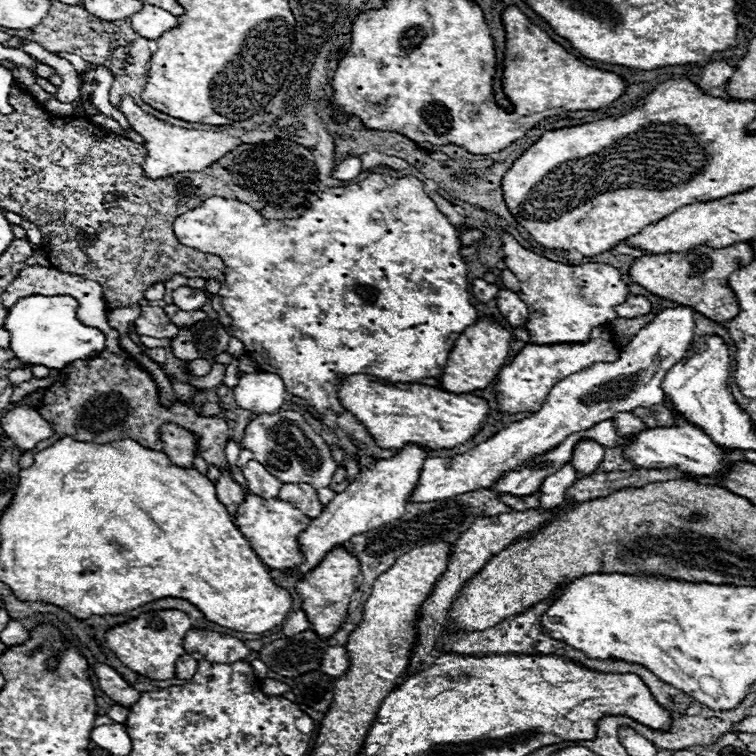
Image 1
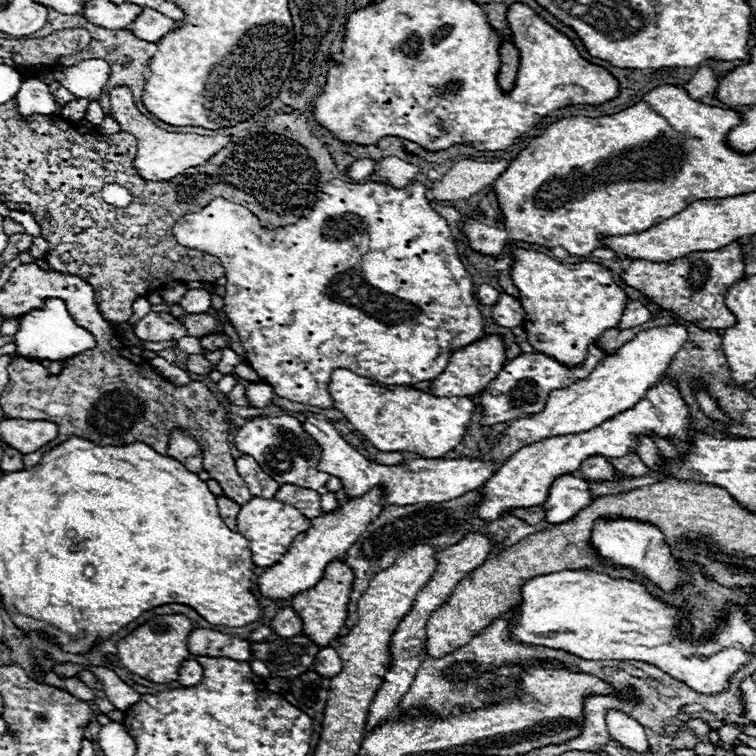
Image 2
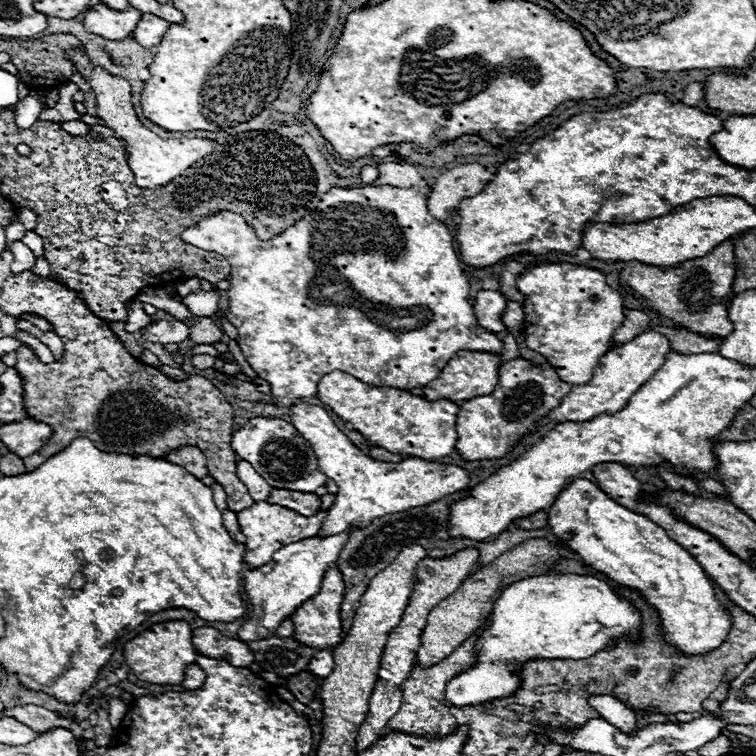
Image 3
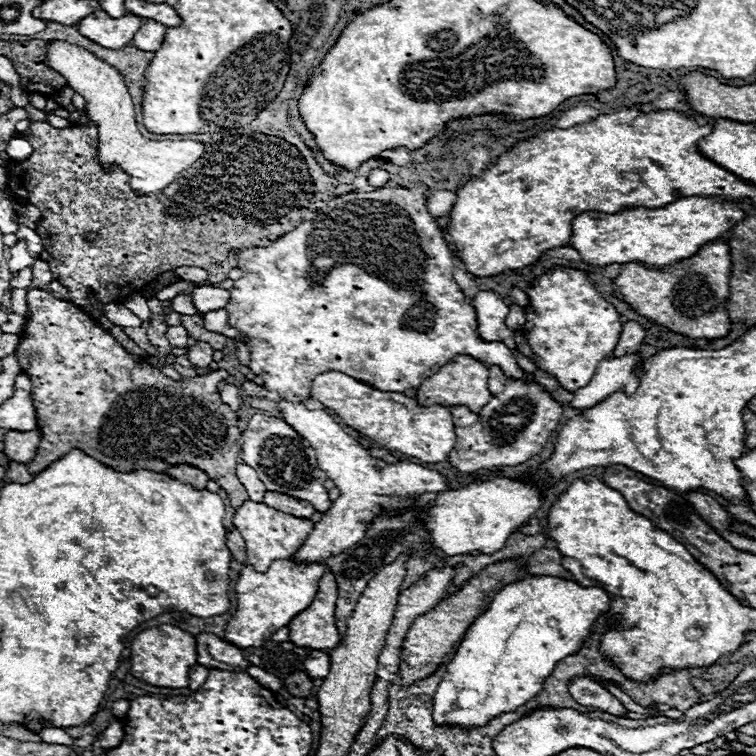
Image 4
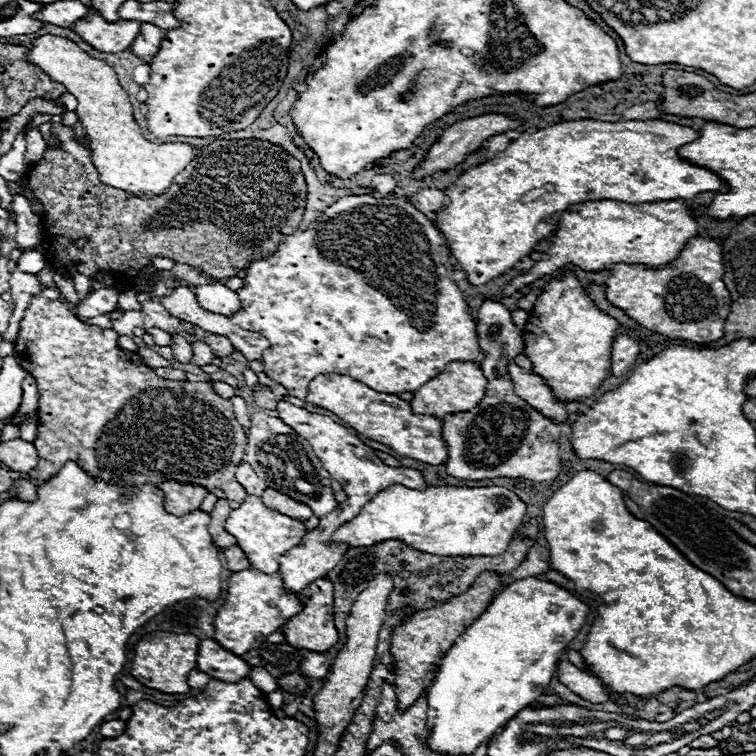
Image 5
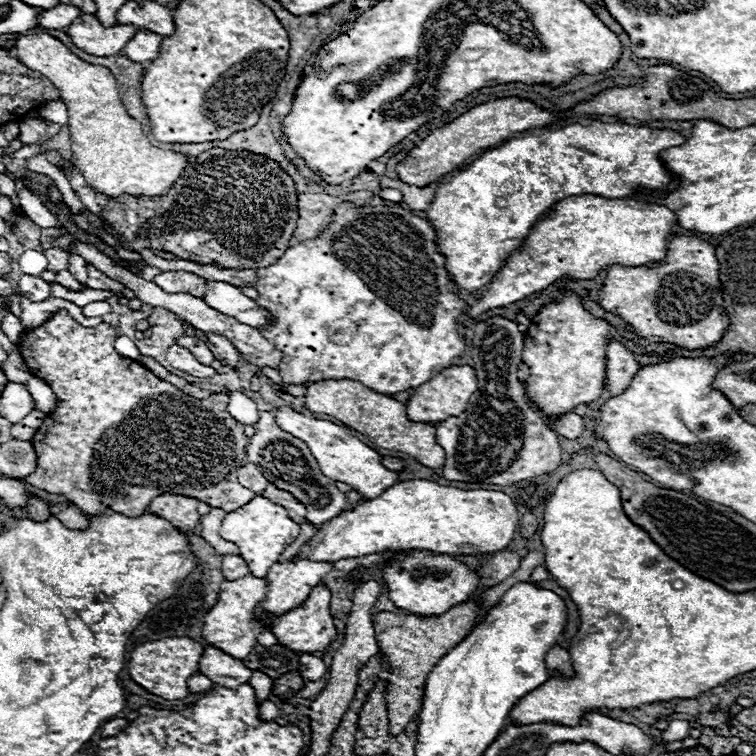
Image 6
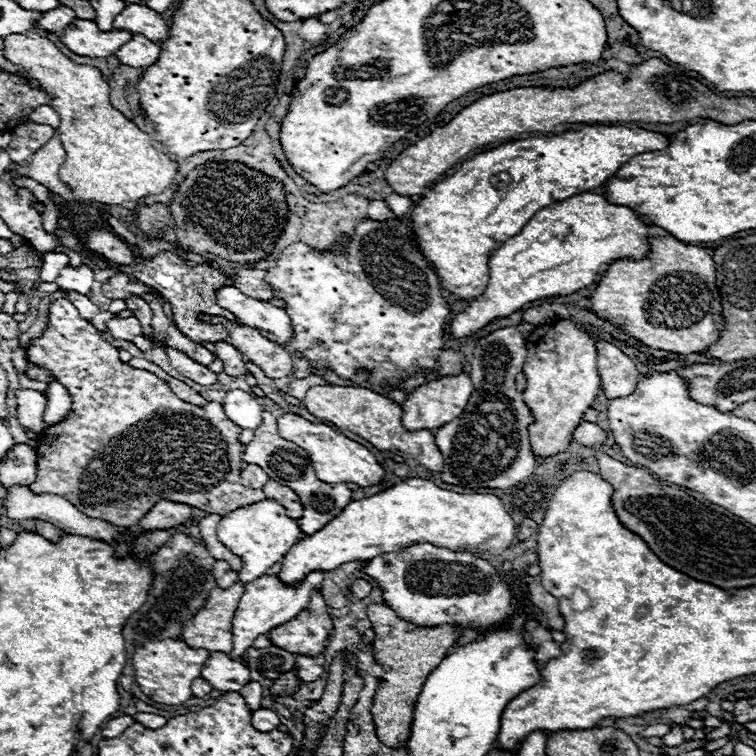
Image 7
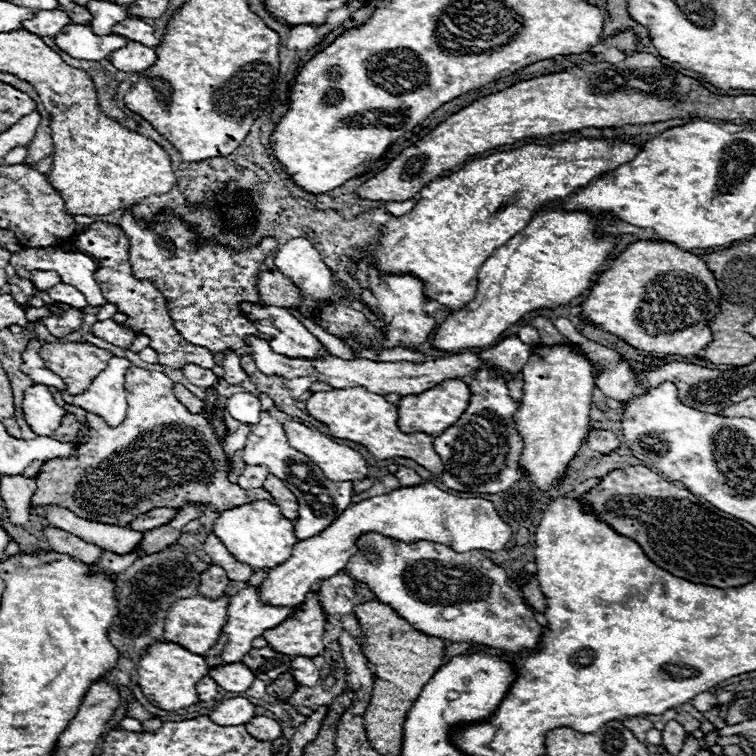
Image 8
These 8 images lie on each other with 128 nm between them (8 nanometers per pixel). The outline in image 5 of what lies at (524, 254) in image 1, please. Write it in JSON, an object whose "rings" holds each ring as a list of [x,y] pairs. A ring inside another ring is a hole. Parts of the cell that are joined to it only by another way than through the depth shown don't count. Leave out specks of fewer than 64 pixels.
{"rings":[[[562,276],[550,280],[546,290],[536,298],[534,310],[524,326],[524,354],[532,362],[532,372],[544,378],[544,382],[552,388],[554,396],[560,402],[572,402],[584,396],[592,396],[596,388],[602,384],[606,374],[610,372],[610,348],[614,344],[614,336],[618,330],[618,322],[604,314],[580,286],[576,276]]]}

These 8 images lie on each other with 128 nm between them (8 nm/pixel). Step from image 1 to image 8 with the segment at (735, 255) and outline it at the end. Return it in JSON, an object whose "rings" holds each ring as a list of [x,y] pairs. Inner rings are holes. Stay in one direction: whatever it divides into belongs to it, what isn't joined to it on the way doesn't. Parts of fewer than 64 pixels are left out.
{"rings":[[[640,240],[618,254],[606,272],[602,272],[582,302],[582,318],[604,332],[610,332],[630,346],[646,352],[662,352],[676,356],[696,356],[712,340],[710,322],[720,312],[720,290],[706,262],[666,240]]]}

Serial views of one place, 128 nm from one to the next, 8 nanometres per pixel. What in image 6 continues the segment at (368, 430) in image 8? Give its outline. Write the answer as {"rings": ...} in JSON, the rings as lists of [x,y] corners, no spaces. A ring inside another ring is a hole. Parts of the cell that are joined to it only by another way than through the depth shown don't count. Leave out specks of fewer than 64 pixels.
{"rings":[[[320,380],[308,386],[306,390],[306,406],[310,412],[318,414],[328,414],[340,420],[344,426],[368,436],[376,446],[396,450],[396,452],[406,452],[420,464],[428,468],[440,468],[446,460],[444,448],[436,442],[436,426],[426,424],[426,422],[412,422],[406,414],[406,404],[394,400],[392,396],[372,392],[364,384],[356,380]]]}

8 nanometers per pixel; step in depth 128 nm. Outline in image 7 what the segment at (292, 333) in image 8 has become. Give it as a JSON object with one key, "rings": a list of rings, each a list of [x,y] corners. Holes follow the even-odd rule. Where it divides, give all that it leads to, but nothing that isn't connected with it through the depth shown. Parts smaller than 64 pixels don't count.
{"rings":[[[220,286],[216,296],[222,308],[232,312],[242,324],[256,328],[260,334],[268,336],[268,340],[284,344],[292,336],[290,318],[282,308],[264,300],[250,298],[236,286]]]}

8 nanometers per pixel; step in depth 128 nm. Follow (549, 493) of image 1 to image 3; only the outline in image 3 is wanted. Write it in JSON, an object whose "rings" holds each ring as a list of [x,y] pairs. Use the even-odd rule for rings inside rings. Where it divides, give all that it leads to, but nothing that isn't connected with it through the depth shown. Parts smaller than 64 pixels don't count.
{"rings":[[[578,478],[570,482],[548,508],[548,526],[558,538],[562,538],[570,546],[572,552],[576,552],[584,560],[584,564],[592,566],[598,572],[604,572],[616,584],[638,590],[660,612],[666,642],[678,646],[686,654],[704,654],[718,648],[724,642],[730,626],[730,616],[716,600],[710,578],[680,544],[668,538],[666,530],[662,530],[646,516],[620,506],[594,482]]]}

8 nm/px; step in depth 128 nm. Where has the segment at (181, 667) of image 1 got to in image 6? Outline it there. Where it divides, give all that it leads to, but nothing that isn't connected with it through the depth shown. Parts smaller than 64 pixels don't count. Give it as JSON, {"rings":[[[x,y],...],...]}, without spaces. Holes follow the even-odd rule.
{"rings":[[[200,672],[196,676],[188,678],[188,688],[190,692],[206,692],[212,688],[212,680],[208,680],[206,676],[202,676]]]}

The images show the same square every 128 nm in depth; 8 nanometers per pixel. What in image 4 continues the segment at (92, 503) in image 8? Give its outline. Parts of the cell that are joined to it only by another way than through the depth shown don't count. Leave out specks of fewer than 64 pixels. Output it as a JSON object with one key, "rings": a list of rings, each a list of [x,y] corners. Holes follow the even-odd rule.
{"rings":[[[28,290],[26,302],[30,318],[24,328],[24,338],[16,348],[16,358],[24,374],[32,380],[32,404],[36,408],[38,428],[42,430],[42,444],[26,468],[36,474],[54,460],[68,454],[72,448],[84,450],[98,462],[122,472],[136,468],[166,472],[168,464],[192,464],[204,470],[212,480],[226,490],[232,508],[240,508],[246,500],[246,488],[240,484],[234,466],[240,462],[240,436],[236,412],[220,400],[218,382],[228,378],[226,370],[214,370],[206,376],[184,378],[180,382],[164,376],[152,368],[144,358],[128,354],[106,328],[96,324],[80,306],[54,298],[42,290]]]}

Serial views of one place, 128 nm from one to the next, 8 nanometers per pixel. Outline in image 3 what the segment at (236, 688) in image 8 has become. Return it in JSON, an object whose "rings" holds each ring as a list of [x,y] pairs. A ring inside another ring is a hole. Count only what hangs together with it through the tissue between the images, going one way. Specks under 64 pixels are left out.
{"rings":[[[196,628],[192,632],[192,644],[198,650],[198,654],[226,660],[232,666],[248,668],[254,662],[254,656],[246,642],[228,638],[220,634],[216,628]]]}

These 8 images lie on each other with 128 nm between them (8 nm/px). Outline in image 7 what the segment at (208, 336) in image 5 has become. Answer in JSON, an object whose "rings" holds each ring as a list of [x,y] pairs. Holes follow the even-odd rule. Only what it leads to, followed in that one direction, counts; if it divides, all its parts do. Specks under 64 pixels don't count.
{"rings":[[[216,342],[214,346],[216,346],[214,356],[224,362],[224,372],[228,376],[242,376],[242,374],[246,374],[244,358],[242,358],[242,354],[232,344],[228,344],[228,342]]]}

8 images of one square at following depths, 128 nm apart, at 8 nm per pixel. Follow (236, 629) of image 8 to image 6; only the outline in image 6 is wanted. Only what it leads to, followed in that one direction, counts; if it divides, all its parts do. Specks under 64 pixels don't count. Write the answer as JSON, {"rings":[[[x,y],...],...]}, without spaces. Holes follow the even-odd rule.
{"rings":[[[298,554],[286,562],[276,562],[266,576],[268,596],[260,608],[276,616],[286,614],[290,608],[298,608],[308,598],[310,590],[322,584],[322,576],[330,570],[332,564],[298,558]]]}

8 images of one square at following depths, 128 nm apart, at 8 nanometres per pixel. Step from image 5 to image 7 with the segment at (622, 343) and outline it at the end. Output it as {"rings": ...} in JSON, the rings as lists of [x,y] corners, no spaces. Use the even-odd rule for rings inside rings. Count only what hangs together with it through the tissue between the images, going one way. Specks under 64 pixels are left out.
{"rings":[[[598,342],[598,372],[606,398],[622,398],[634,392],[640,372],[630,356],[608,342]]]}

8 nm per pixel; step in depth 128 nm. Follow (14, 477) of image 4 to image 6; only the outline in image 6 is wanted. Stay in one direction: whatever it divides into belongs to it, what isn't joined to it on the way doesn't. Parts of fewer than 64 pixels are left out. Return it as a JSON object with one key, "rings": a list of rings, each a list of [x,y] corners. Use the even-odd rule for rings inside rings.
{"rings":[[[32,496],[28,502],[26,502],[26,508],[24,508],[24,514],[32,520],[46,520],[48,518],[48,506],[42,498],[38,496]]]}

